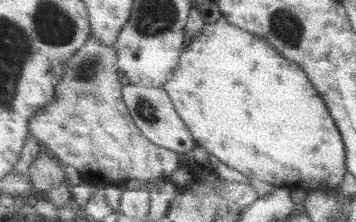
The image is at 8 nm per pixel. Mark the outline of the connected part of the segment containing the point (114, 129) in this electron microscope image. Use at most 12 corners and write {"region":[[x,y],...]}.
{"region":[[115,46],[69,61],[32,134],[83,182],[169,178],[124,98]]}

